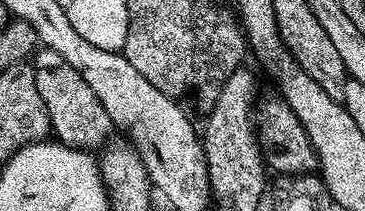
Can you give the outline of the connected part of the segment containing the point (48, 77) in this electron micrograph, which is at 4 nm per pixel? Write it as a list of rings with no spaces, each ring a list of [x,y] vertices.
[[[42,47],[32,57],[31,63],[39,98],[43,98],[43,106],[47,106],[52,135],[68,148],[94,150],[93,148],[98,147],[97,149],[100,149],[110,139],[109,131],[113,132],[115,127],[107,110],[103,110],[103,102],[95,98],[95,90],[91,90],[87,82],[83,82],[79,70],[63,62],[63,58],[55,54],[55,50],[46,47]]]

